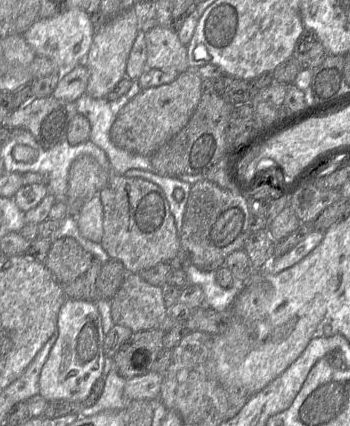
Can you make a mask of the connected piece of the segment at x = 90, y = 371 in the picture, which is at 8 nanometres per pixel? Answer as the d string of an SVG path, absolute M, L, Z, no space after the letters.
M68 298L58 315L58 338L40 375L40 394L47 401L84 402L102 374L105 335L96 302Z

